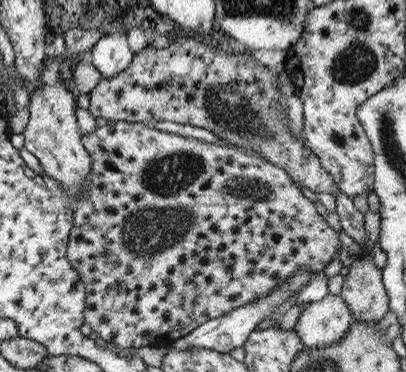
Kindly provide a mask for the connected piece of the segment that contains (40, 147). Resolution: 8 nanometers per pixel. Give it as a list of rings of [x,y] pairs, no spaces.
[[[59,77],[54,85],[40,85],[29,93],[28,123],[22,133],[23,147],[40,163],[45,179],[52,178],[61,183],[61,188],[72,203],[76,196],[87,186],[90,172],[90,159],[81,142],[74,105],[76,100],[64,87],[64,80]]]

